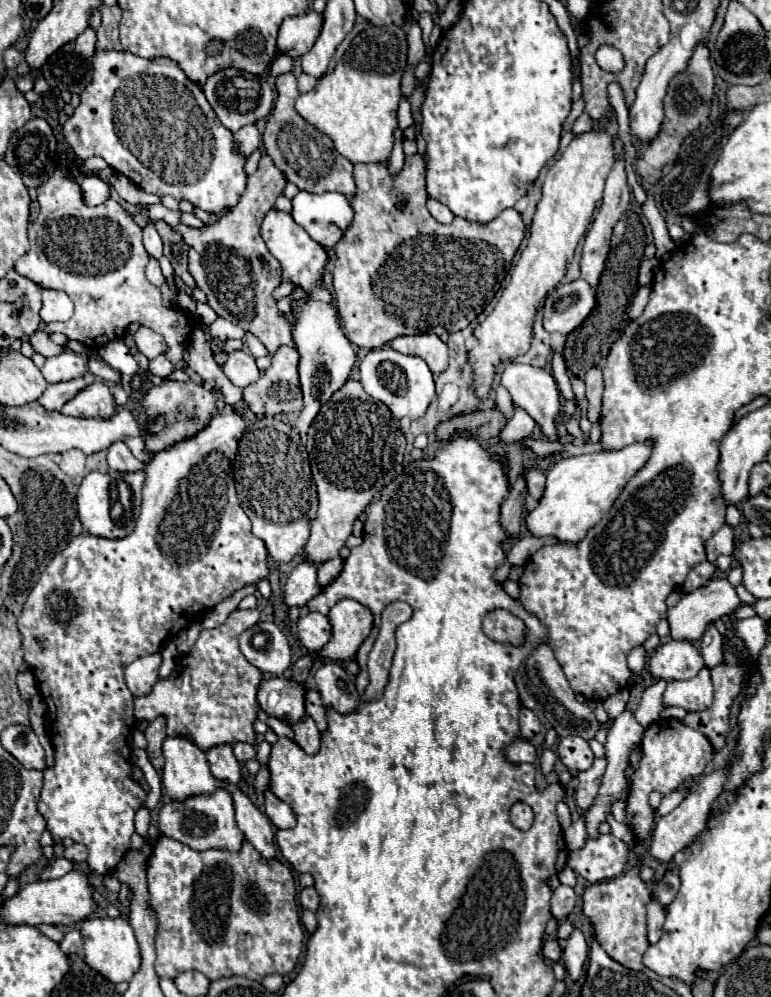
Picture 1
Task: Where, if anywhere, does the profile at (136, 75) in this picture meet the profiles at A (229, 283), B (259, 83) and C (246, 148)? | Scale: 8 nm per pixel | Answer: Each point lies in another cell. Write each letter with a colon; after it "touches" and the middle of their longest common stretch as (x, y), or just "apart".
A: touches (240, 197)
B: touches (215, 112)
C: touches (238, 147)

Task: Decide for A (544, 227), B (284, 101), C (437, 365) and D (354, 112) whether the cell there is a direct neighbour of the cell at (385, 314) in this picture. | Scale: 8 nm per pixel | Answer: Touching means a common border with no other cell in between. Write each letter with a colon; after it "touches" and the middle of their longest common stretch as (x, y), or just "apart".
A: touches (524, 241)
B: touches (355, 181)
C: touches (418, 334)
D: touches (371, 162)

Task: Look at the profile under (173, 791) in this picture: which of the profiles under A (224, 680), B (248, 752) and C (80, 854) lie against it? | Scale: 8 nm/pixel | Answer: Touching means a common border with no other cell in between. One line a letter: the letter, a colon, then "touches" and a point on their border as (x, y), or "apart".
A: touches (190, 740)
B: apart
C: apart

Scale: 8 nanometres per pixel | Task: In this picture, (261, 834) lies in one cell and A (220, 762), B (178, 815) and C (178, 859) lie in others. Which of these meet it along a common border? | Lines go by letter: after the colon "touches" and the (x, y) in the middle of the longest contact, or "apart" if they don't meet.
A: touches (230, 784)
B: touches (234, 811)
C: touches (260, 852)

